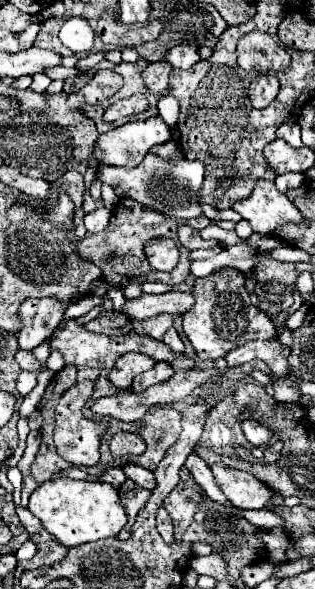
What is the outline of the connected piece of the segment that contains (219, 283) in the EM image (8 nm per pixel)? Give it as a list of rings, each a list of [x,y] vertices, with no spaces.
[[[220,268],[212,274],[198,278],[192,288],[194,308],[186,312],[184,318],[184,334],[194,346],[200,360],[214,360],[230,350],[256,340],[256,338],[276,338],[276,328],[272,320],[260,312],[250,302],[250,292],[246,288],[246,278],[236,268]]]

